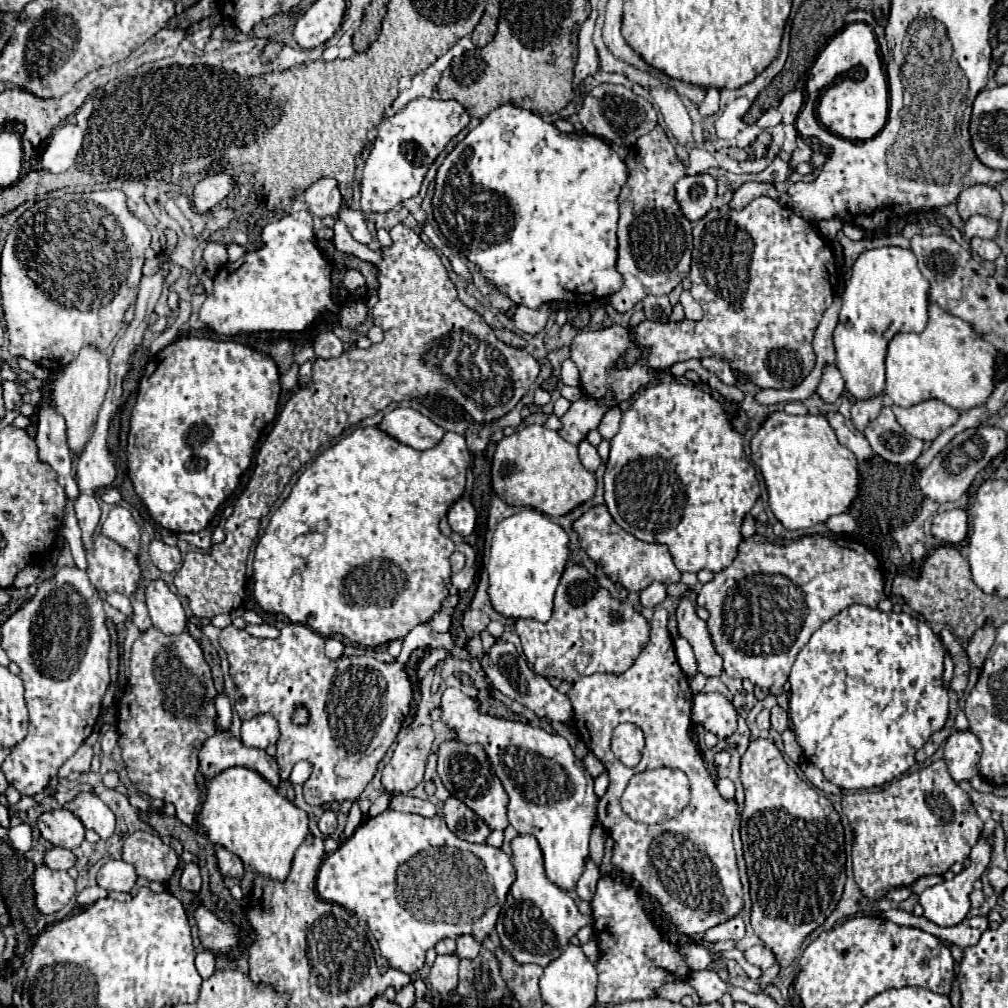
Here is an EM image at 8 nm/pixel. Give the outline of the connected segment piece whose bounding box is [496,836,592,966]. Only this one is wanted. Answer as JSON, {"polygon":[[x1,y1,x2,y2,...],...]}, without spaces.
{"polygon":[[518,836,512,840,512,858,516,882,512,884,496,922,500,944,518,964,534,962,538,966,548,966,558,954,562,954,570,938,582,926,592,924,592,916,582,916,572,896,546,878,542,850,532,836]]}

